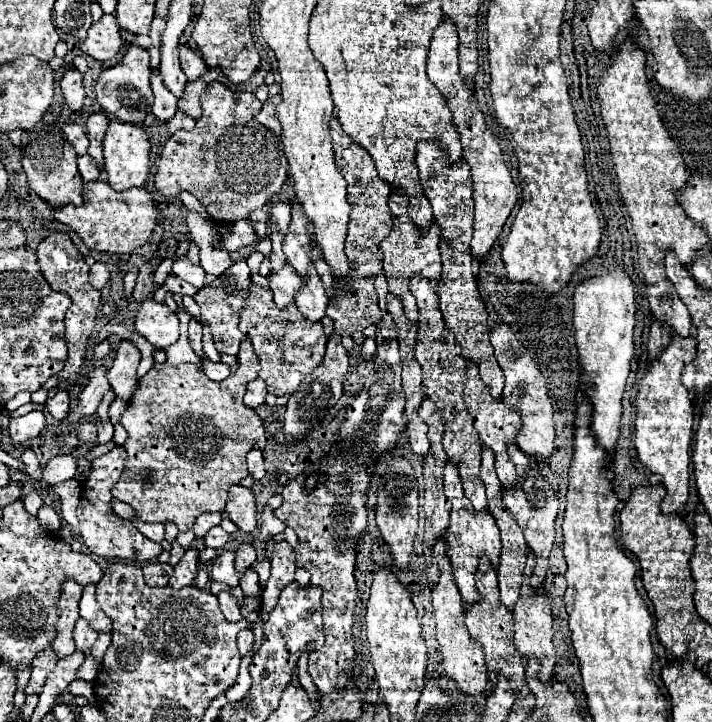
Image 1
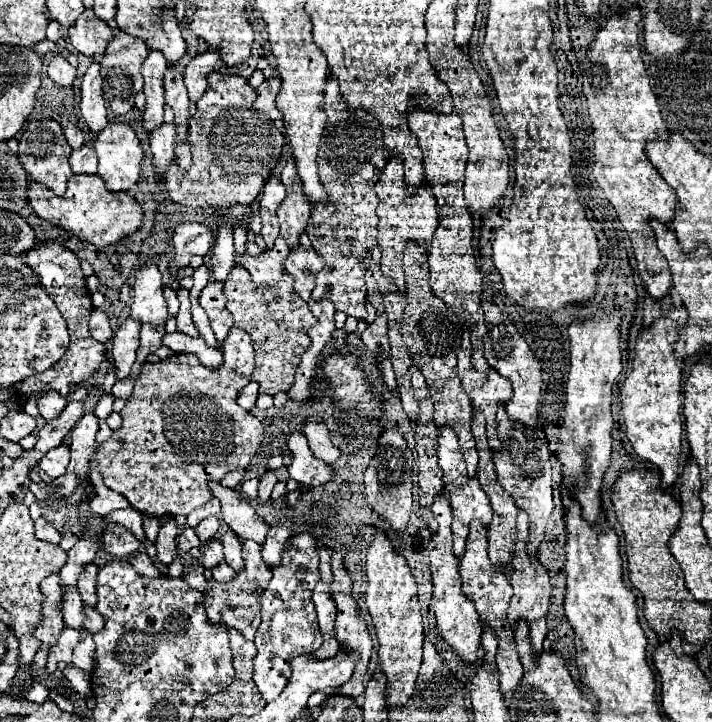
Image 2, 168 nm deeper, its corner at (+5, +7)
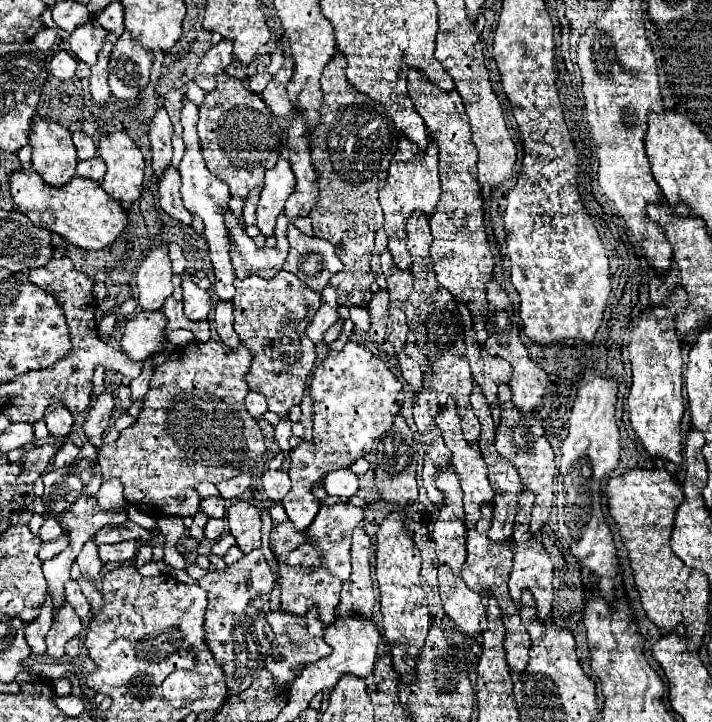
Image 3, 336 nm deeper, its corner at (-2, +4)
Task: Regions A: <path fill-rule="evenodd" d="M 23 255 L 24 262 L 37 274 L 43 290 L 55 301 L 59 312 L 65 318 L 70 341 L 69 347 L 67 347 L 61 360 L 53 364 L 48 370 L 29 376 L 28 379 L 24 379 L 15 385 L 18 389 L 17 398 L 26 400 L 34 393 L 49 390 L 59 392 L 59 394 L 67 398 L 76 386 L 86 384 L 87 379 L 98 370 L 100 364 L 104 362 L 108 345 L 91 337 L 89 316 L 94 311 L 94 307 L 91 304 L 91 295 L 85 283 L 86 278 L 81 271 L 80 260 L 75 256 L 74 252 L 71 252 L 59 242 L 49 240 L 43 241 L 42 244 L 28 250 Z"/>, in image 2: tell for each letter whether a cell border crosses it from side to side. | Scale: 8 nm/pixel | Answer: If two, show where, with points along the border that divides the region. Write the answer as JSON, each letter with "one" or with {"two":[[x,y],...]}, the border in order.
{"A":"one"}

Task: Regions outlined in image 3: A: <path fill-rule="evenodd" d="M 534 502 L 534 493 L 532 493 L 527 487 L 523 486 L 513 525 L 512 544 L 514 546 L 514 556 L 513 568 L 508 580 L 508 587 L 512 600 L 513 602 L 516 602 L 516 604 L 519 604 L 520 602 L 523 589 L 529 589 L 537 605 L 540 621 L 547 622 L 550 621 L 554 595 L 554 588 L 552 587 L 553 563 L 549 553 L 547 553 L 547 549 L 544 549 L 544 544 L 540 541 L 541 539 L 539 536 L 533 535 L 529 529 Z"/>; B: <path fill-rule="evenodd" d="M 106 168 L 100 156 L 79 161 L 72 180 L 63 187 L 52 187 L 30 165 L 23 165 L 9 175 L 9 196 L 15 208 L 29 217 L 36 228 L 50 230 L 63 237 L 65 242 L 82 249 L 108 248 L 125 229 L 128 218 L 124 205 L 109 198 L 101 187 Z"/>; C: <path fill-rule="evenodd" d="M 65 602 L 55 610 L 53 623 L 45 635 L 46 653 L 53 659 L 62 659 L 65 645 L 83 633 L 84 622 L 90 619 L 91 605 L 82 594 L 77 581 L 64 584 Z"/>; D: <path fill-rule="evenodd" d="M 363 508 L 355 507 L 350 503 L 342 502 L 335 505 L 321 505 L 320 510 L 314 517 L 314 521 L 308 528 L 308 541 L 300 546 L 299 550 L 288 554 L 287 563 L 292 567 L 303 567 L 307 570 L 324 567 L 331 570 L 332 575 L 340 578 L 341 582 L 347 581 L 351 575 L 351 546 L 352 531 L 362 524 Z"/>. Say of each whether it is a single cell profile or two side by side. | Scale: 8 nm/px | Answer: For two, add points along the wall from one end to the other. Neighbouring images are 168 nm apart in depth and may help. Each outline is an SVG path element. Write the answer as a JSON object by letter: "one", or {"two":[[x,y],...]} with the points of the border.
{"A":"one","B":{"two":[[76,176],[91,178],[100,183]]},"C":{"two":[[65,602],[75,611],[84,621]]},"D":"one"}

